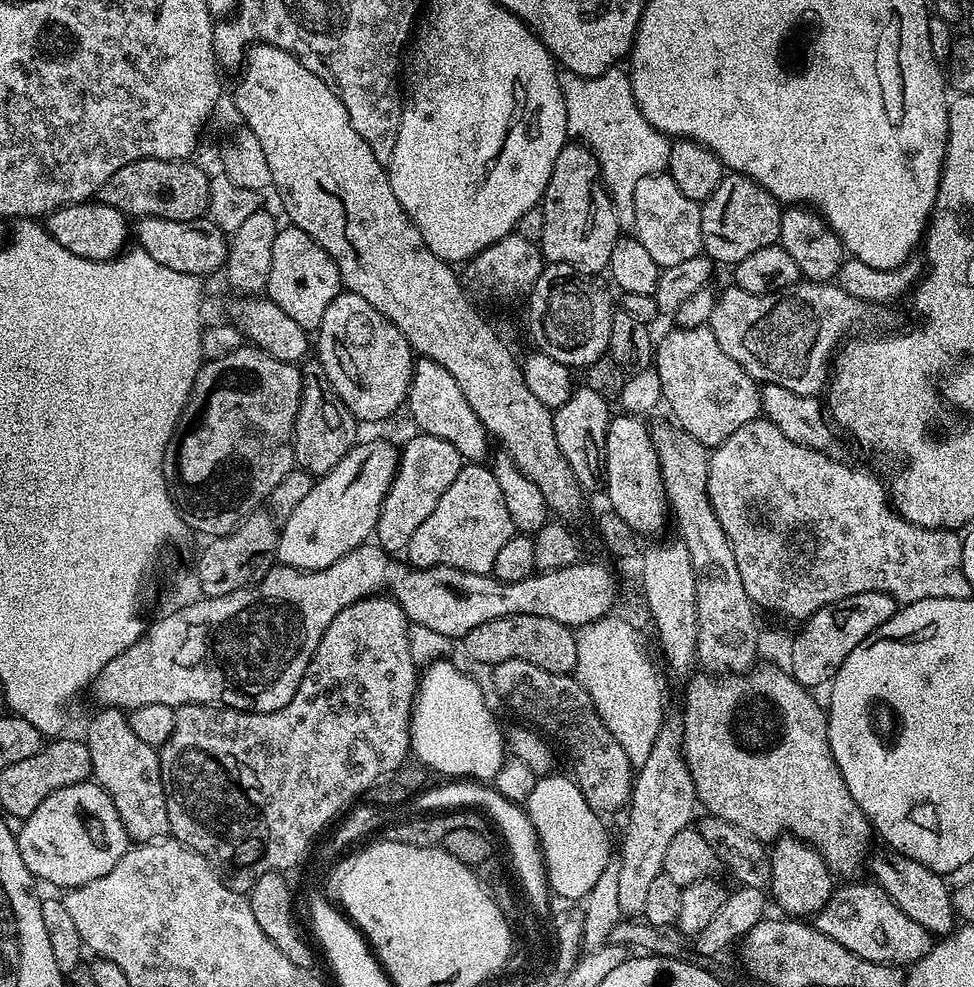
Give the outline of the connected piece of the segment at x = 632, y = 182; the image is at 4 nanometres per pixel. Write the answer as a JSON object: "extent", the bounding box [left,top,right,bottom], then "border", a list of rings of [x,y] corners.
{"extent":[560,67,669,230],"border":[[[623,67],[610,68],[600,76],[579,76],[573,72],[560,72],[560,89],[566,102],[566,122],[569,137],[591,148],[600,167],[600,176],[604,179],[604,186],[608,189],[608,197],[616,211],[616,217],[621,229],[628,230],[635,222],[634,190],[637,183],[646,175],[663,173],[668,167],[669,137],[659,132],[638,110],[638,102],[634,102],[632,81]]]}

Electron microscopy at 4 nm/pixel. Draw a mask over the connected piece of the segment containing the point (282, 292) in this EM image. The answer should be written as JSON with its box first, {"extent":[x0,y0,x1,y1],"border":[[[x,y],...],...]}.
{"extent":[266,226,342,330],"border":[[[295,226],[281,227],[274,238],[274,258],[270,261],[270,278],[266,289],[267,299],[294,318],[305,330],[319,329],[326,306],[342,290],[340,271],[322,246],[310,234]]]}

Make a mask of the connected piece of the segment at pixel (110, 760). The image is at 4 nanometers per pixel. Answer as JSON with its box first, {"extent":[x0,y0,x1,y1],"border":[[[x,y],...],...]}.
{"extent":[86,707,168,842],"border":[[[101,707],[99,711],[89,722],[86,735],[91,779],[106,790],[106,794],[110,794],[110,802],[114,802],[114,810],[118,810],[122,826],[126,826],[129,841],[151,842],[167,837],[168,815],[159,751],[135,736],[134,730],[130,730],[127,715],[121,709]]]}

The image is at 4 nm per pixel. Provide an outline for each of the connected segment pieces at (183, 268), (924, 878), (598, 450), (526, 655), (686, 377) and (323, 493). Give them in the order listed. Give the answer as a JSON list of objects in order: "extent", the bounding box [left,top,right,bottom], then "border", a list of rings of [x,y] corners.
[{"extent":[134,216,229,278],"border":[[[146,216],[137,219],[134,224],[134,240],[137,240],[139,251],[150,254],[154,262],[162,262],[170,270],[205,278],[228,263],[229,237],[210,218],[199,220],[167,220],[157,216]]]},{"extent":[870,851,958,938],"border":[[[885,851],[885,856],[873,855],[870,860],[872,864],[871,879],[880,885],[892,901],[904,914],[914,918],[918,926],[922,926],[933,937],[943,938],[953,931],[958,917],[952,911],[952,892],[941,873],[922,866],[922,862],[914,862],[914,858],[906,858],[906,854]]]},{"extent":[552,386,610,490],"border":[[[580,386],[552,414],[558,450],[562,450],[566,462],[570,462],[570,470],[574,470],[574,478],[578,478],[581,488],[585,490],[599,485],[604,474],[604,433],[608,430],[610,419],[608,404],[609,401],[602,394]]]},{"extent":[462,614,578,676],"border":[[[514,614],[506,618],[494,618],[494,622],[482,622],[482,626],[474,626],[470,634],[462,638],[464,652],[476,664],[491,666],[498,662],[510,662],[510,658],[522,658],[522,662],[534,662],[534,666],[542,666],[542,670],[550,670],[550,674],[567,676],[575,673],[578,662],[576,632],[567,628],[562,622],[554,622],[554,618],[538,618],[538,614]]]},{"extent":[654,326,761,446],"border":[[[676,326],[673,329],[673,332],[668,332],[661,338],[660,345],[656,348],[656,361],[654,361],[658,378],[661,379],[663,403],[666,406],[668,404],[669,410],[676,415],[675,423],[683,431],[689,432],[695,440],[705,446],[718,445],[730,438],[740,426],[761,415],[758,381],[750,374],[746,374],[746,370],[742,370],[742,366],[738,366],[738,362],[734,362],[734,358],[730,358],[730,354],[726,354],[722,346],[718,346],[718,338],[714,338],[711,327]]]},{"extent":[275,440,398,572],"border":[[[384,440],[358,442],[342,458],[342,462],[313,483],[312,489],[288,518],[282,521],[280,537],[276,543],[275,559],[285,568],[297,568],[303,572],[317,572],[326,566],[334,566],[338,558],[350,554],[358,545],[365,543],[375,533],[376,523],[382,510],[382,502],[396,477],[398,463],[397,445]]]}]

